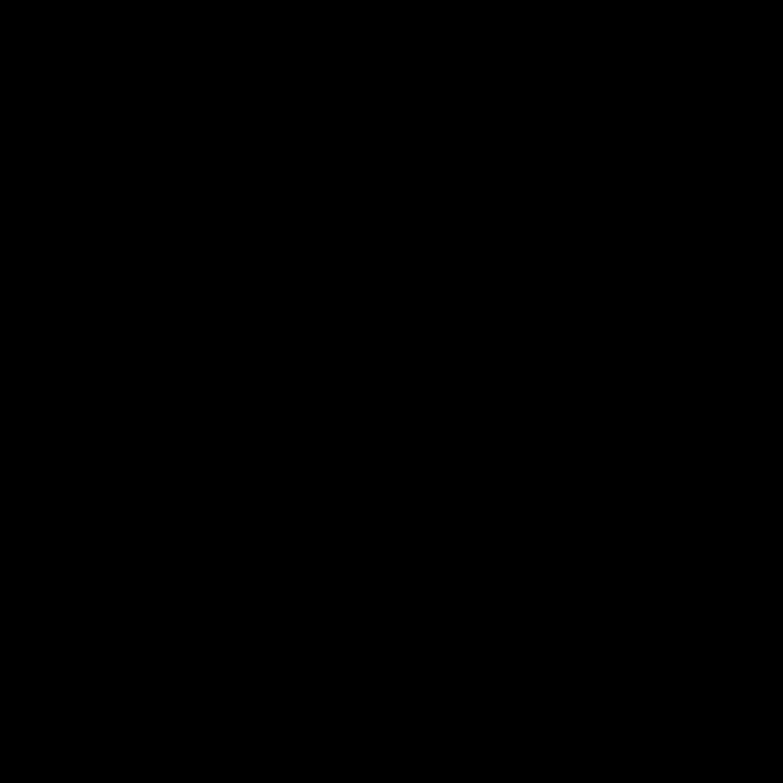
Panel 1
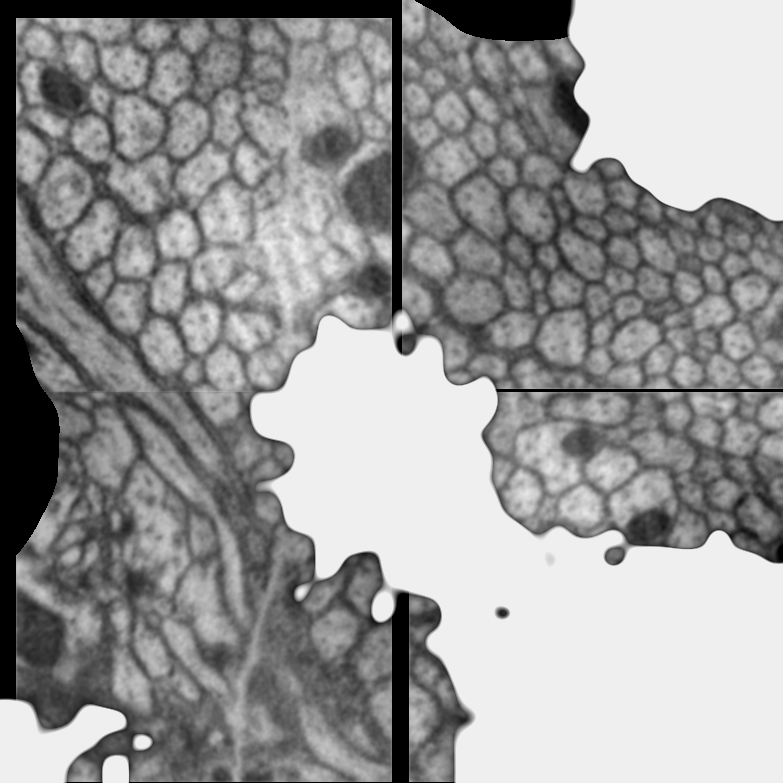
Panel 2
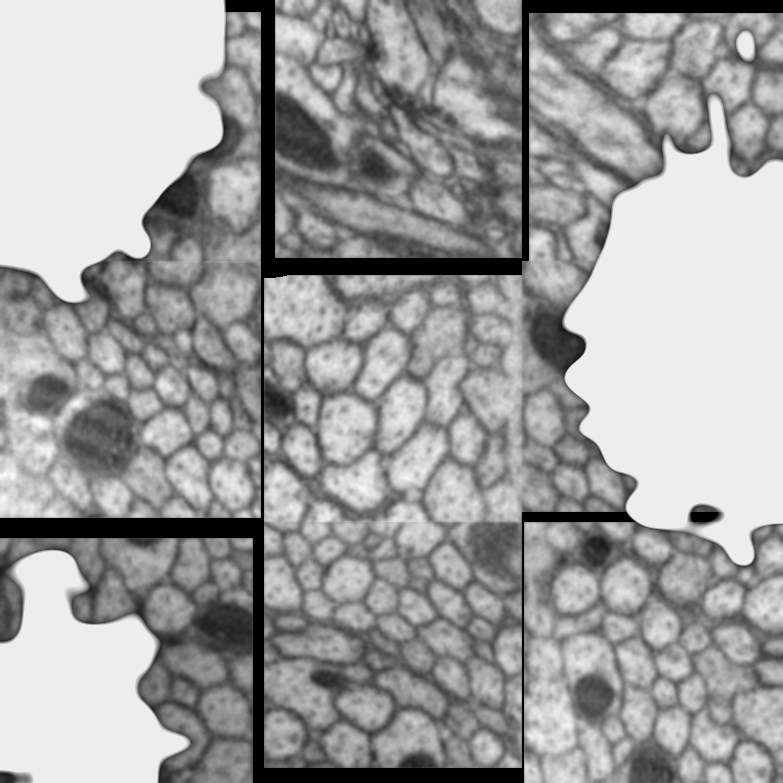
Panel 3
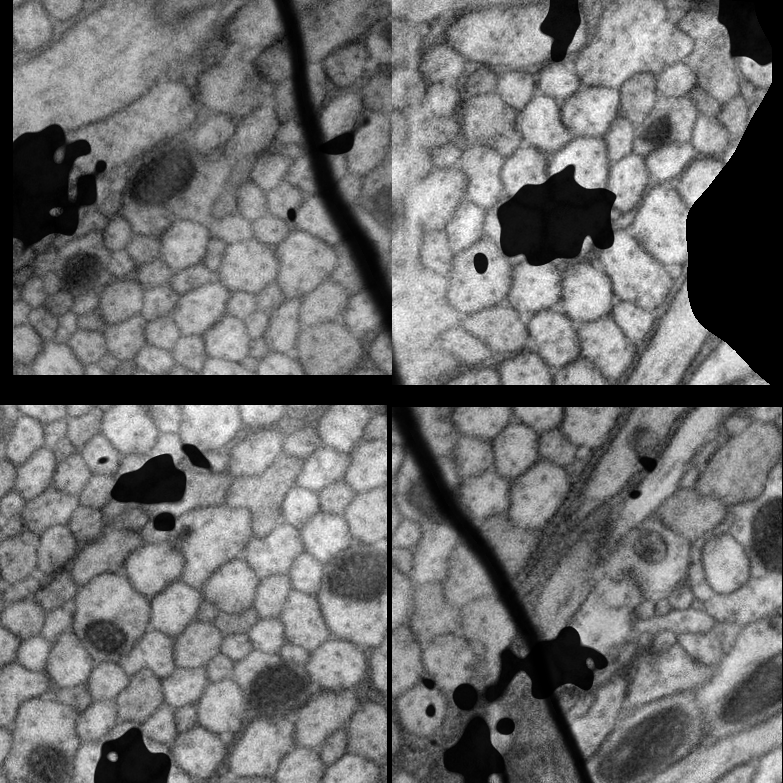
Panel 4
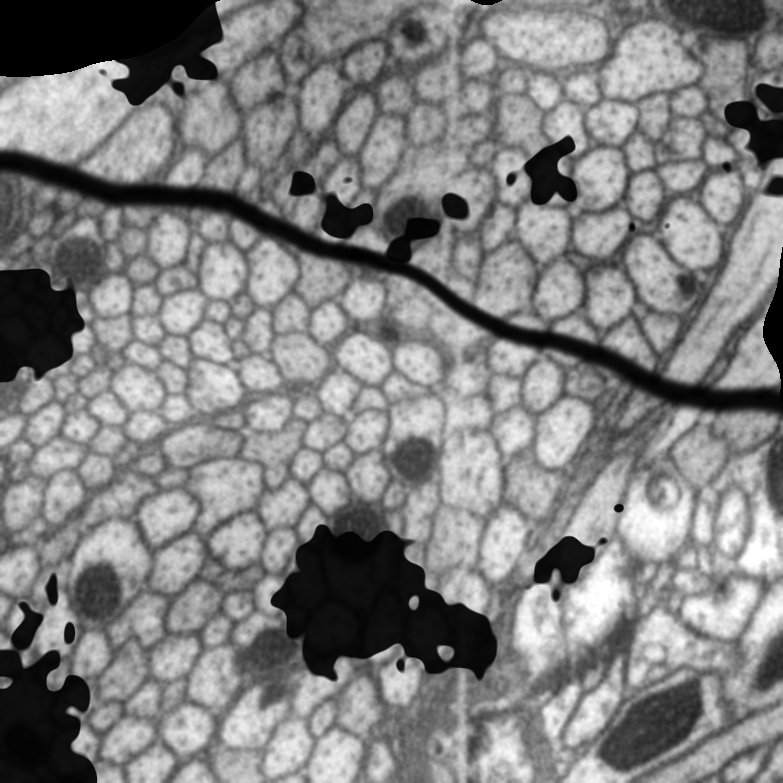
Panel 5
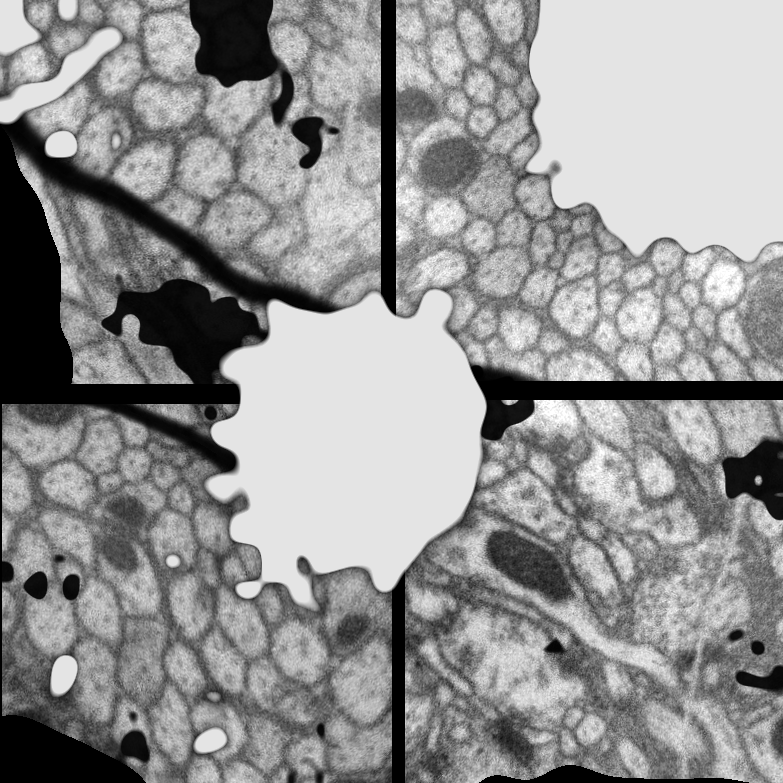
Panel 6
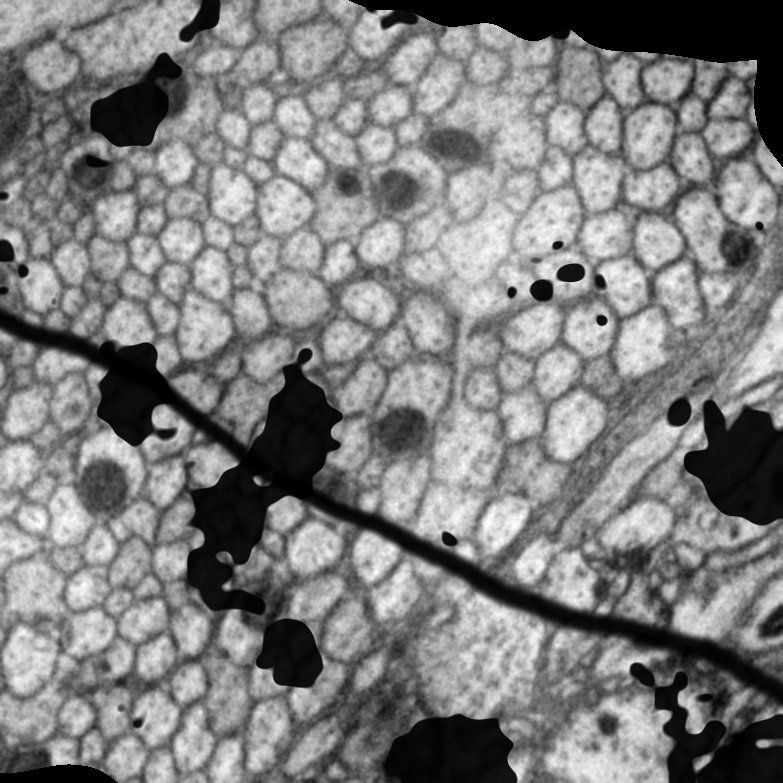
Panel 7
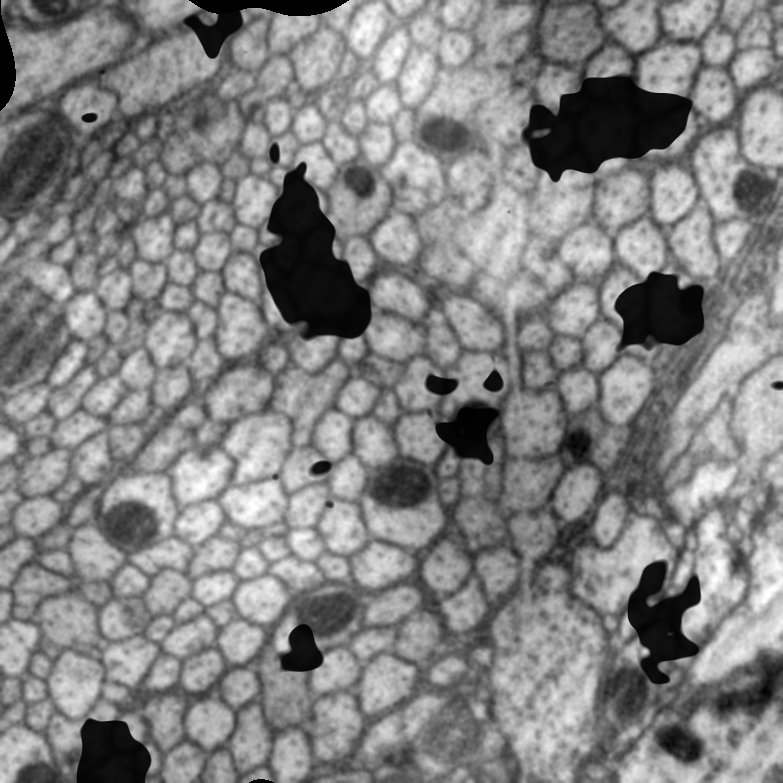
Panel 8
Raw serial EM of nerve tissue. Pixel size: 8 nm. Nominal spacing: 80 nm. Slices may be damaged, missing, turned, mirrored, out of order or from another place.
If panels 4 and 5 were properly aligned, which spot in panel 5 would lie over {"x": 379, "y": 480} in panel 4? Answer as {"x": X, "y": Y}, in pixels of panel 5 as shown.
{"x": 370, "y": 446}

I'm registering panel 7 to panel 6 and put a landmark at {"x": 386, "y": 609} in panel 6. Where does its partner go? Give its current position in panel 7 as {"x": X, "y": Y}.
{"x": 9, "y": 608}

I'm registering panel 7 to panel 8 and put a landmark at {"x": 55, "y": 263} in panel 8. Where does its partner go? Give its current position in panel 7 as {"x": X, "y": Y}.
{"x": 4, "y": 225}

